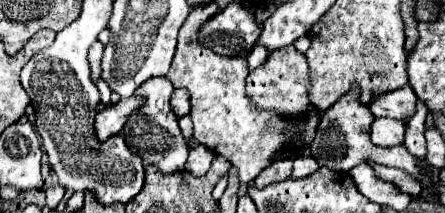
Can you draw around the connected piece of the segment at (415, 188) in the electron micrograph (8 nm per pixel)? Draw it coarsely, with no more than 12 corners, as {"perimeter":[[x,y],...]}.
{"perimeter":[[365,161],[383,179],[407,195],[421,195],[417,179],[405,171]]}

